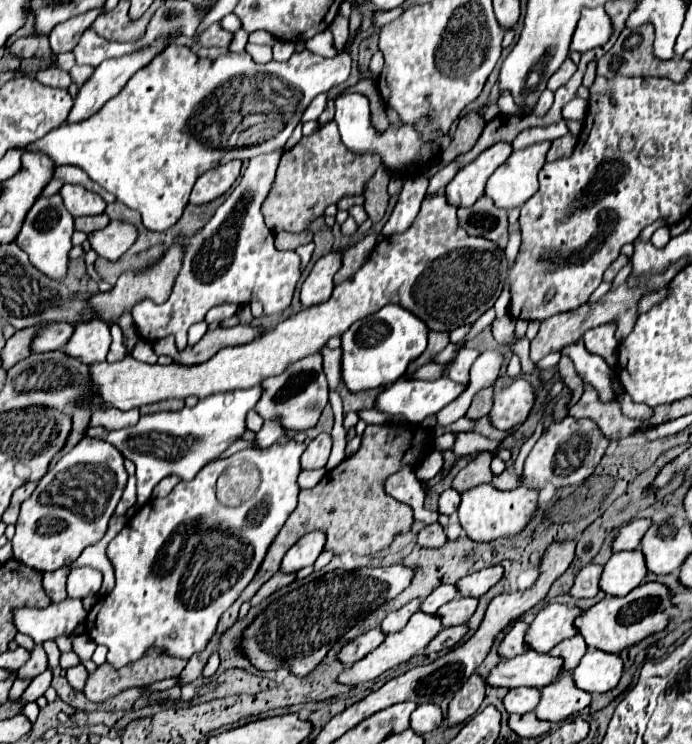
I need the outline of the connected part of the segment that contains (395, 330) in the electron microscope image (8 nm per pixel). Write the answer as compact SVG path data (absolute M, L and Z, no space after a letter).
M388 304L368 318L354 322L342 334L342 384L350 392L388 386L402 378L408 362L426 350L428 328L412 312Z

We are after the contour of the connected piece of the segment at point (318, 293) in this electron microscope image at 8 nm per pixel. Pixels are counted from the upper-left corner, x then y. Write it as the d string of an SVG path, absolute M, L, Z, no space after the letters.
M330 252L326 256L322 256L310 276L302 282L300 288L300 302L304 306L314 306L314 304L322 304L330 298L332 288L334 288L334 274L340 270L342 266L342 256L336 252Z

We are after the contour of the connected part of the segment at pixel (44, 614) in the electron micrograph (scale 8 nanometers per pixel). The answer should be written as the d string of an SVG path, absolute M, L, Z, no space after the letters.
M66 598L48 608L18 608L12 612L16 630L30 636L36 644L70 634L86 618L86 610L78 598Z

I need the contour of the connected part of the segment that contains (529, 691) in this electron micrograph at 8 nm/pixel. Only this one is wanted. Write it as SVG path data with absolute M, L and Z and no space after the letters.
M514 688L504 696L504 708L508 714L526 714L540 702L540 690L536 688Z

